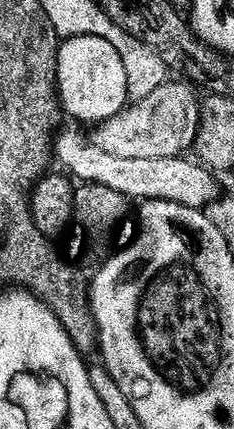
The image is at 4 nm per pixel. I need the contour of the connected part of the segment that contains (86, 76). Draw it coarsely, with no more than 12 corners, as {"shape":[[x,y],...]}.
{"shape":[[60,44],[57,89],[66,116],[102,125],[131,95],[115,45]]}

